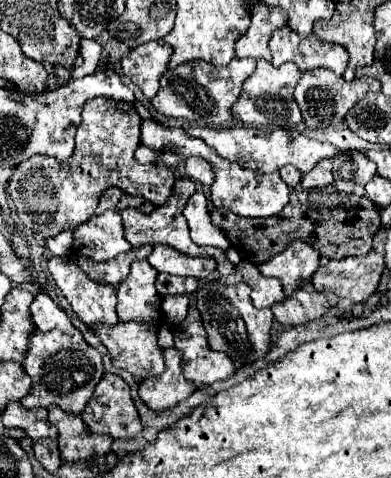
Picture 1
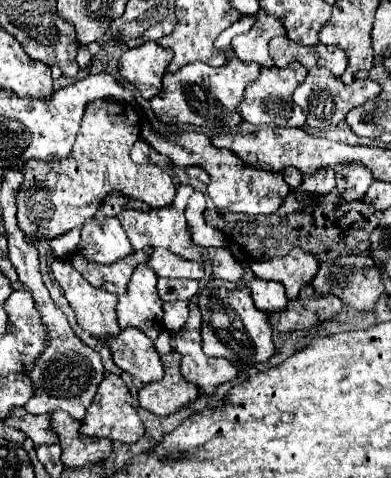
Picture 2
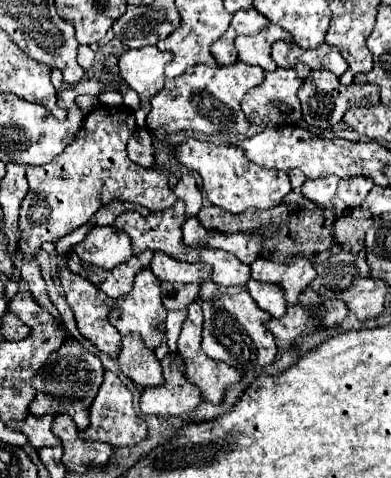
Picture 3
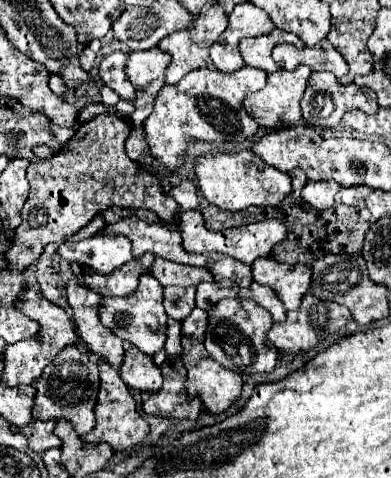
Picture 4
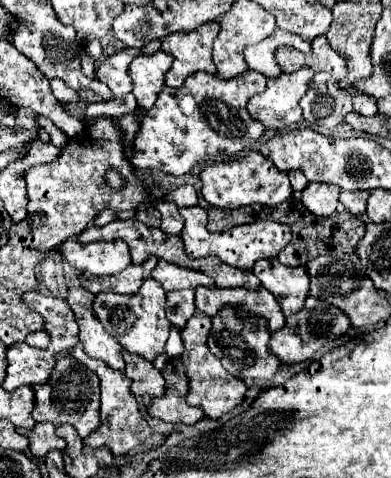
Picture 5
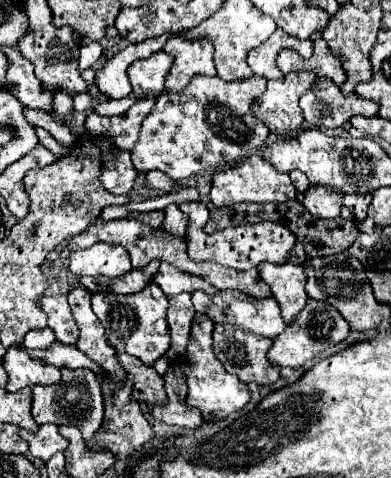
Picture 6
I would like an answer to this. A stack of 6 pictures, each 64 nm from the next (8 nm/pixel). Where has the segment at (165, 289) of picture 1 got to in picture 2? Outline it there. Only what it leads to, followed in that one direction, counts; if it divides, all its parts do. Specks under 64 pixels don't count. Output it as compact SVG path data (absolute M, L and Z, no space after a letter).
M158 278L158 294L164 302L190 300L198 292L198 280L176 280L176 278Z

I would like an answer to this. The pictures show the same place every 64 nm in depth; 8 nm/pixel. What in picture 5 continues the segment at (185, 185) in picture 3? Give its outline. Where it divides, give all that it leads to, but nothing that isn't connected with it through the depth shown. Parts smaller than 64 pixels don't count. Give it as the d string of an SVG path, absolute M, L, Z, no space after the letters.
M186 184L186 186L180 186L180 188L172 190L172 193L168 193L158 199L158 202L159 201L172 201L178 204L180 208L182 208L182 206L196 206L196 204L198 204L198 194L196 194L196 190L194 190L192 186Z

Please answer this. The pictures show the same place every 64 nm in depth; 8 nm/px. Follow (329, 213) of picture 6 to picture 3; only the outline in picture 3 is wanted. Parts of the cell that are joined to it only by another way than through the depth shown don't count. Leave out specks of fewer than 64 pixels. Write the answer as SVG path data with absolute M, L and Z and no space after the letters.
M320 176L314 180L306 180L302 184L302 194L314 202L326 202L334 198L336 184L338 184L336 176Z

